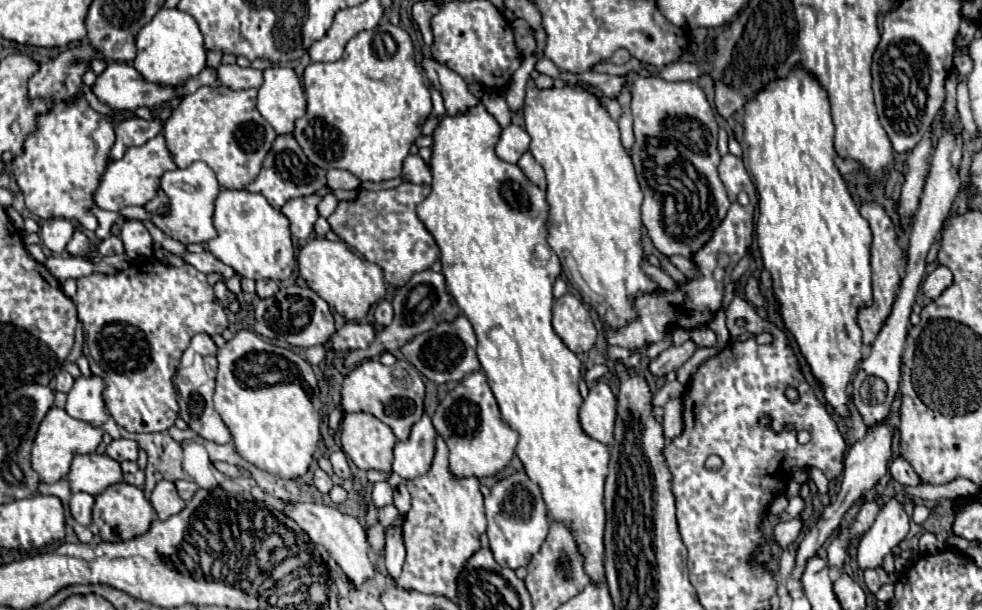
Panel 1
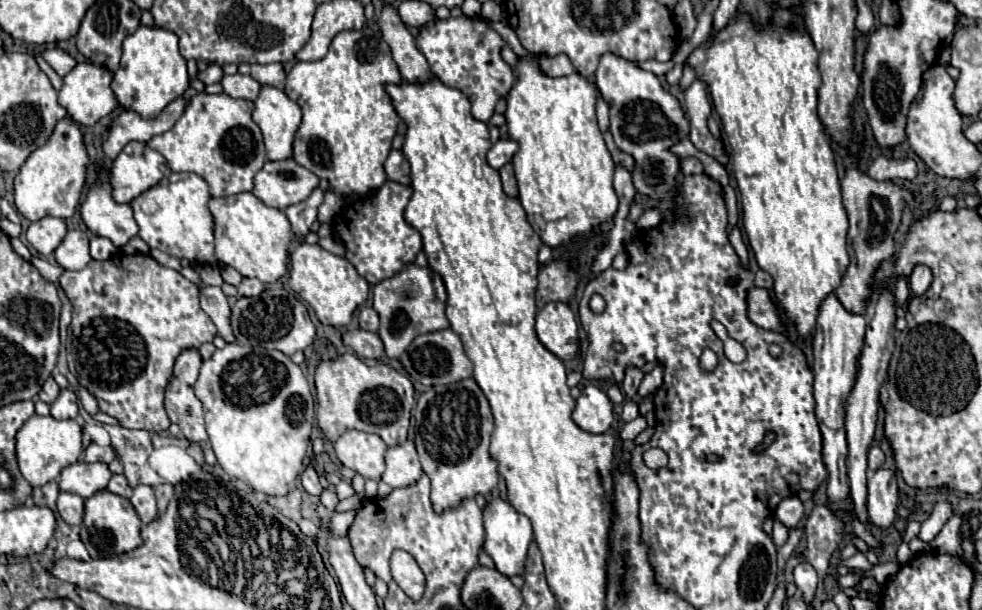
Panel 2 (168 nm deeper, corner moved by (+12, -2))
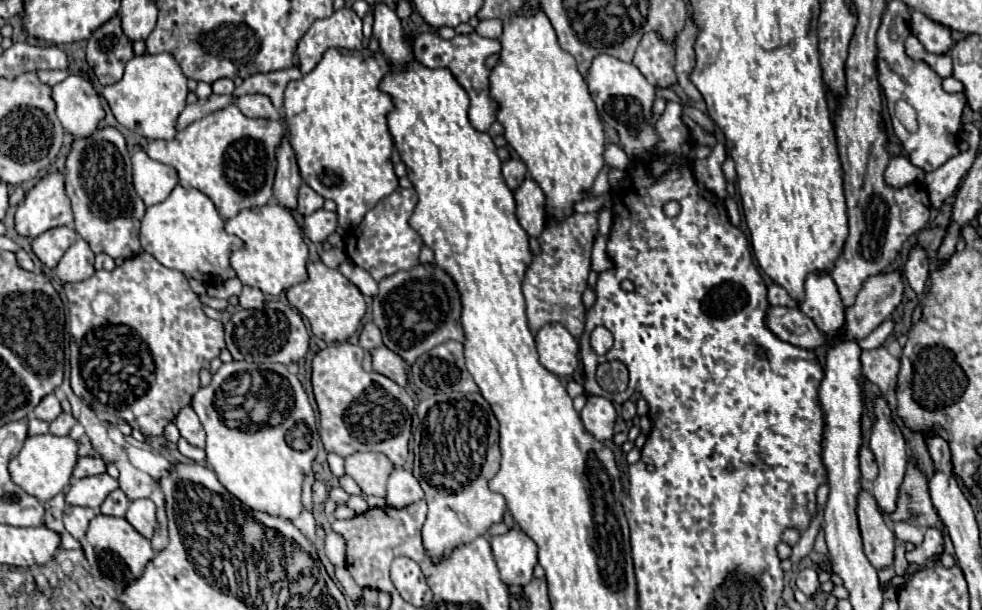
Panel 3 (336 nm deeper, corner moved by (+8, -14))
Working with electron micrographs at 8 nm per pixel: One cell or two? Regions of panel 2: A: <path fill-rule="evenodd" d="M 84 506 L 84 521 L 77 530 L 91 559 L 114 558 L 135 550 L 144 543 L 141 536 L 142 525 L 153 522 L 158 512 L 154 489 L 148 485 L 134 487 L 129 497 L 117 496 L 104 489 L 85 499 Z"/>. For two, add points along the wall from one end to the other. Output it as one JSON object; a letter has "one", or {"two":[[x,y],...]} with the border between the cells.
{"A":{"two":[[129,497],[129,503],[143,524]]}}

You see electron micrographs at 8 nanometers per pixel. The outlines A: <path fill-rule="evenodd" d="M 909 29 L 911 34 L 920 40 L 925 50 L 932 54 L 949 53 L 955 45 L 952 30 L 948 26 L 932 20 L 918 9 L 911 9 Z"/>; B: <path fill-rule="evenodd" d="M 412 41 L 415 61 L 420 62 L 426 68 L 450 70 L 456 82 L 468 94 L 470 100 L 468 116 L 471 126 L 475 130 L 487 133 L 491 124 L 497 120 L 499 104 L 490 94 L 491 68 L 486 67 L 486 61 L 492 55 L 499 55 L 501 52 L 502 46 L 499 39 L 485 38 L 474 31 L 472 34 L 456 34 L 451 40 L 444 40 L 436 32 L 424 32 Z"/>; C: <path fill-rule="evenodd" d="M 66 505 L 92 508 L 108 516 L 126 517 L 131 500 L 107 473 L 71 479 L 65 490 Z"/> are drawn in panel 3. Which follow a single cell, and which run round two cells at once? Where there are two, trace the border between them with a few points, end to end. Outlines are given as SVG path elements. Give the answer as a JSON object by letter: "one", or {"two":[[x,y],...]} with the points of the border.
{"A":"one","B":"one","C":{"two":[[118,487],[101,502],[98,510]]}}

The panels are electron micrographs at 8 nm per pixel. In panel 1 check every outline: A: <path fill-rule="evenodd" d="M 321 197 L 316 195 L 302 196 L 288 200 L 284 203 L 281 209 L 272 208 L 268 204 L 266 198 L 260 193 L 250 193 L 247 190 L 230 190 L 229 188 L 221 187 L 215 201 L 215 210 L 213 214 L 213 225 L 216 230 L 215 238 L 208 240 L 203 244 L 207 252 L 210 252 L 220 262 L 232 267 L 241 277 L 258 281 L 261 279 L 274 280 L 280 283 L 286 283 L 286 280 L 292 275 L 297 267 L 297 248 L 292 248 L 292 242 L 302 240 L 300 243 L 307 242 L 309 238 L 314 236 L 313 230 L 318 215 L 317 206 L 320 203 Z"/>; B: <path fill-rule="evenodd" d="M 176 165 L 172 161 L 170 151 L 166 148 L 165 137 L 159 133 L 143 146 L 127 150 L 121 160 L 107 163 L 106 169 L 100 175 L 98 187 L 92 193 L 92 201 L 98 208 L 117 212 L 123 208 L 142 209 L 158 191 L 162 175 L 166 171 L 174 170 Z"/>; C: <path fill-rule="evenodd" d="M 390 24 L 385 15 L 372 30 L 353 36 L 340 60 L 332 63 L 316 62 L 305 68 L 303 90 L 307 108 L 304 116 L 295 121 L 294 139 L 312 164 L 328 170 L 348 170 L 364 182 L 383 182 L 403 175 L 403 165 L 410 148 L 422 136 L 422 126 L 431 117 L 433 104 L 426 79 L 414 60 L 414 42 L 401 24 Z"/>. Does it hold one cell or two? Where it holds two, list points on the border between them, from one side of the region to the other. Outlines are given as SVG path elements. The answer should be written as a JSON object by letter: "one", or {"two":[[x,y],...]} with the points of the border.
{"A":{"two":[[281,209],[288,225],[294,240]]},"B":"one","C":"one"}

